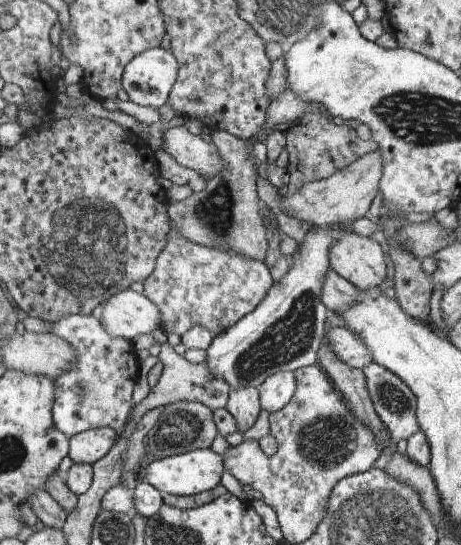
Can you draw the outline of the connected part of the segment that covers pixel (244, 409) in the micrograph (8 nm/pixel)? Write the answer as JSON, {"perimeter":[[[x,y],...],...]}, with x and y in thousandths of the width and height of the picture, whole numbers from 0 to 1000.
{"perimeter":[[[551,710],[499,714],[499,732],[488,750],[512,769],[516,793],[529,796],[529,791],[553,780],[564,760],[562,714]]]}

